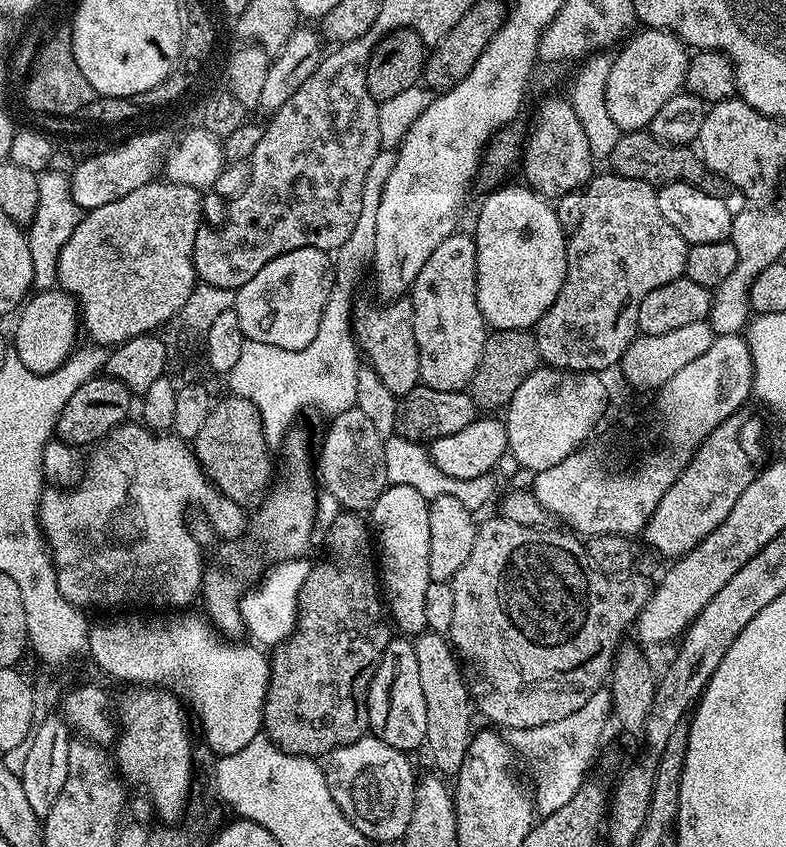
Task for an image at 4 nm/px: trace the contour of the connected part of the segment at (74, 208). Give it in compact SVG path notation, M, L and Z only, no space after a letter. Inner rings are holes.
M45 170L38 175L38 210L32 223L27 225L26 235L30 246L30 262L34 262L33 285L37 289L55 289L58 281L58 254L62 254L62 246L70 242L70 234L78 226L82 210L72 197L72 181L60 172Z

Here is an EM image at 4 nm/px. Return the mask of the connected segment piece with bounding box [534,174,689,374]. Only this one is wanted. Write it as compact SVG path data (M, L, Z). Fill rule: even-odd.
M593 175L583 189L586 207L578 230L570 233L568 269L562 290L558 290L558 298L554 298L550 310L542 314L534 329L538 354L549 368L599 374L606 373L607 368L615 369L638 335L636 323L642 298L650 290L658 290L658 286L666 286L666 282L674 282L684 275L689 243L666 222L658 206L657 189L634 178L607 175Z

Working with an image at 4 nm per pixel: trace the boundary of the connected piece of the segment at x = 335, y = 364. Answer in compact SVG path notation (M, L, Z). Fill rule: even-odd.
M382 150L370 165L366 182L362 185L362 214L350 238L334 253L334 283L326 306L322 310L322 322L318 322L318 334L310 346L302 350L282 350L266 342L245 340L242 354L234 370L226 373L227 391L233 396L249 399L258 408L264 423L265 440L270 446L280 444L289 435L288 427L307 408L316 407L331 418L342 414L342 410L356 407L358 398L358 370L362 367L362 356L352 335L354 299L352 295L360 284L360 275L374 254L374 233L378 223L378 202L382 198L382 186L394 170L396 153Z

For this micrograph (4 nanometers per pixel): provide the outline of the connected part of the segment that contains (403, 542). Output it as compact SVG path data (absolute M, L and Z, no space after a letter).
M389 484L377 498L370 513L370 524L374 529L374 544L378 549L378 580L382 585L382 600L386 605L391 623L401 628L403 635L416 638L428 627L426 622L426 586L430 566L430 501L411 486Z

